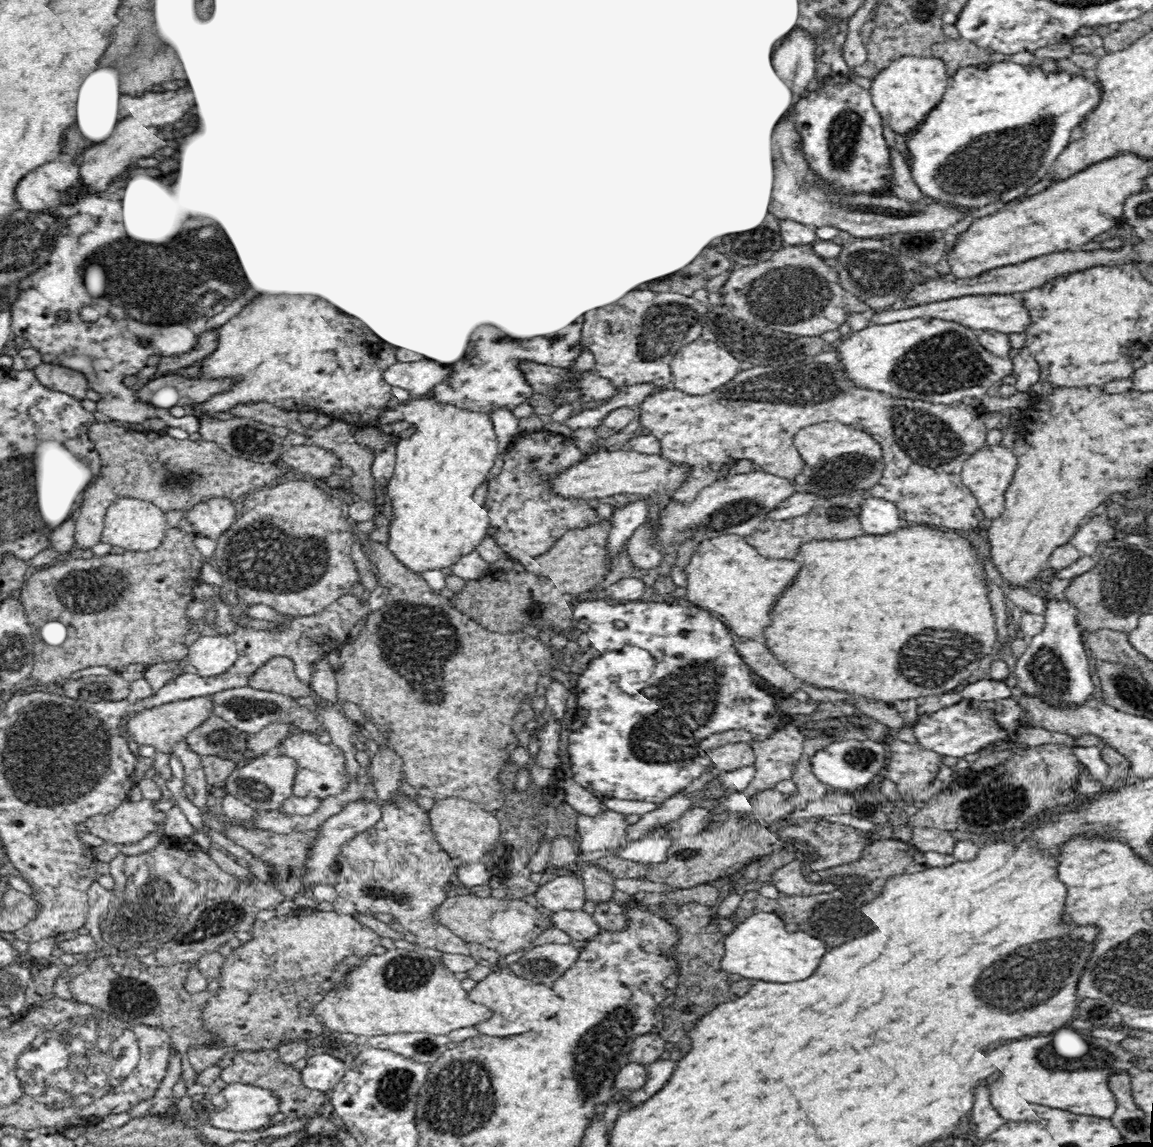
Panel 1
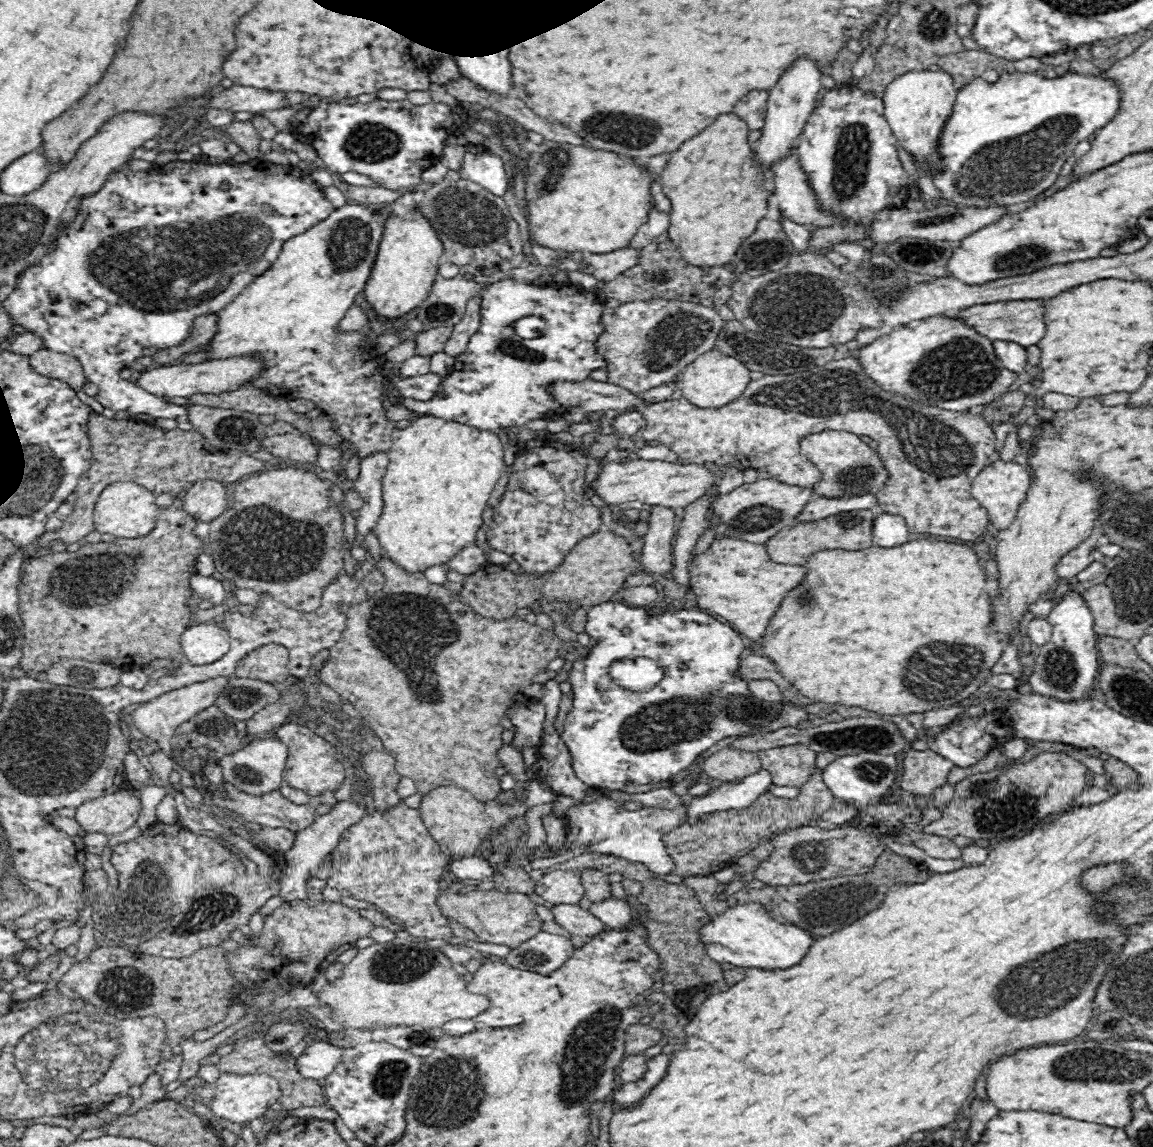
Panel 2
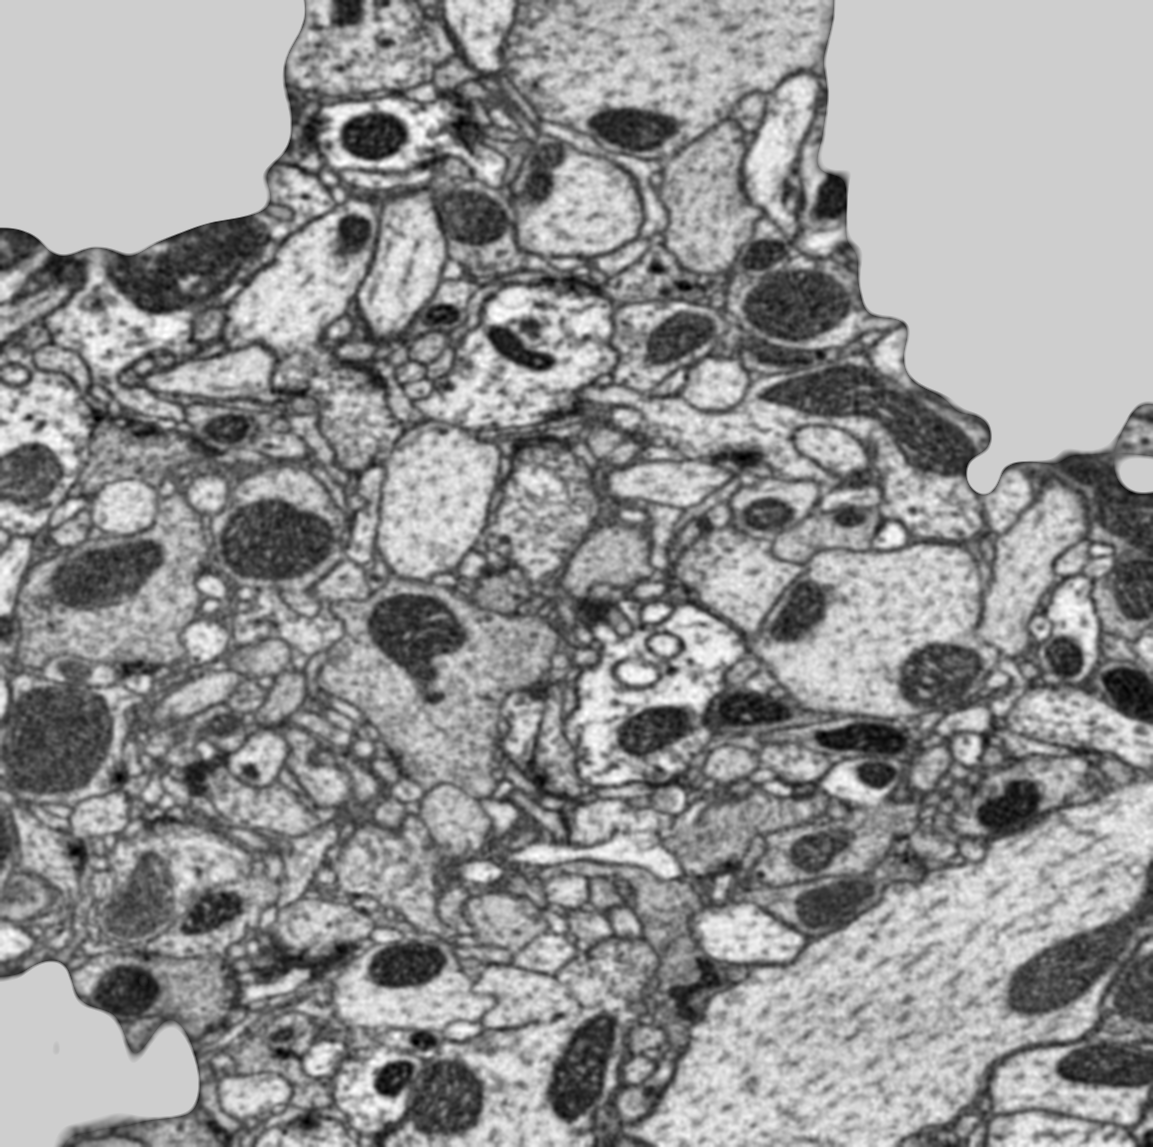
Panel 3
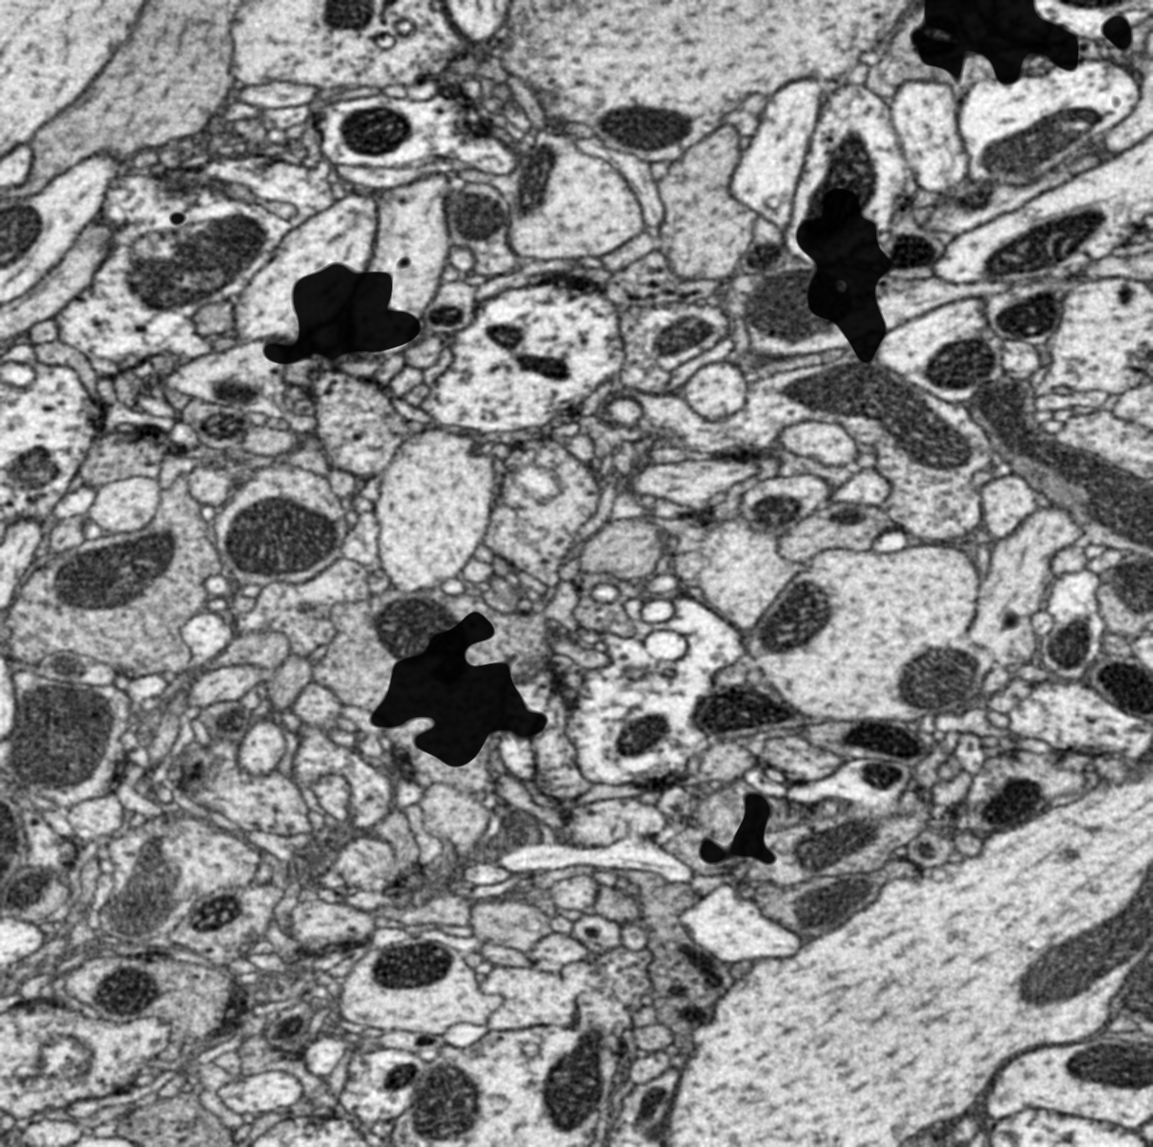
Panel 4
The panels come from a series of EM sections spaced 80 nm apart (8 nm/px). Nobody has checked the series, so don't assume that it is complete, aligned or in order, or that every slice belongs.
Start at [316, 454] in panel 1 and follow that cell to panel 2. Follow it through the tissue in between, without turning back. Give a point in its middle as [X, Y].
[296, 447]

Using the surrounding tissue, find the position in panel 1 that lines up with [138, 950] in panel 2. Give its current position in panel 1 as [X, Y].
[147, 960]

